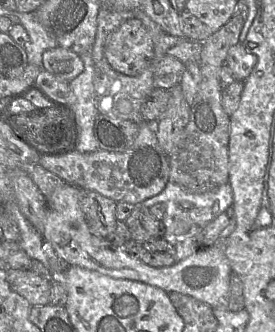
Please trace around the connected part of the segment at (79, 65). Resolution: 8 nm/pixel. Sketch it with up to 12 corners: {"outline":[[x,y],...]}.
{"outline":[[56,46],[43,53],[42,68],[70,82],[84,70],[75,52]]}

